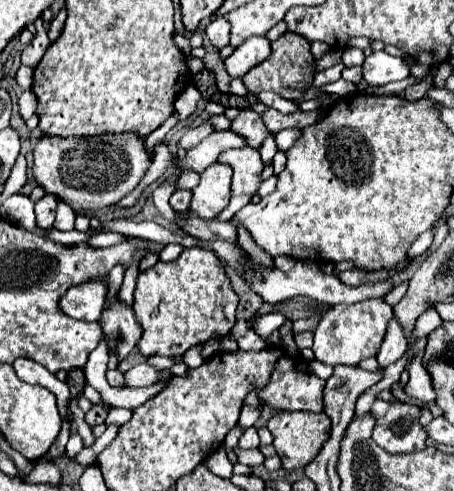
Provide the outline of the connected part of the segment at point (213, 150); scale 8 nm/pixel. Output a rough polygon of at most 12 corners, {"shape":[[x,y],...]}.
{"shape":[[232,129],[214,131],[180,163],[202,173],[228,149],[246,139]]}

